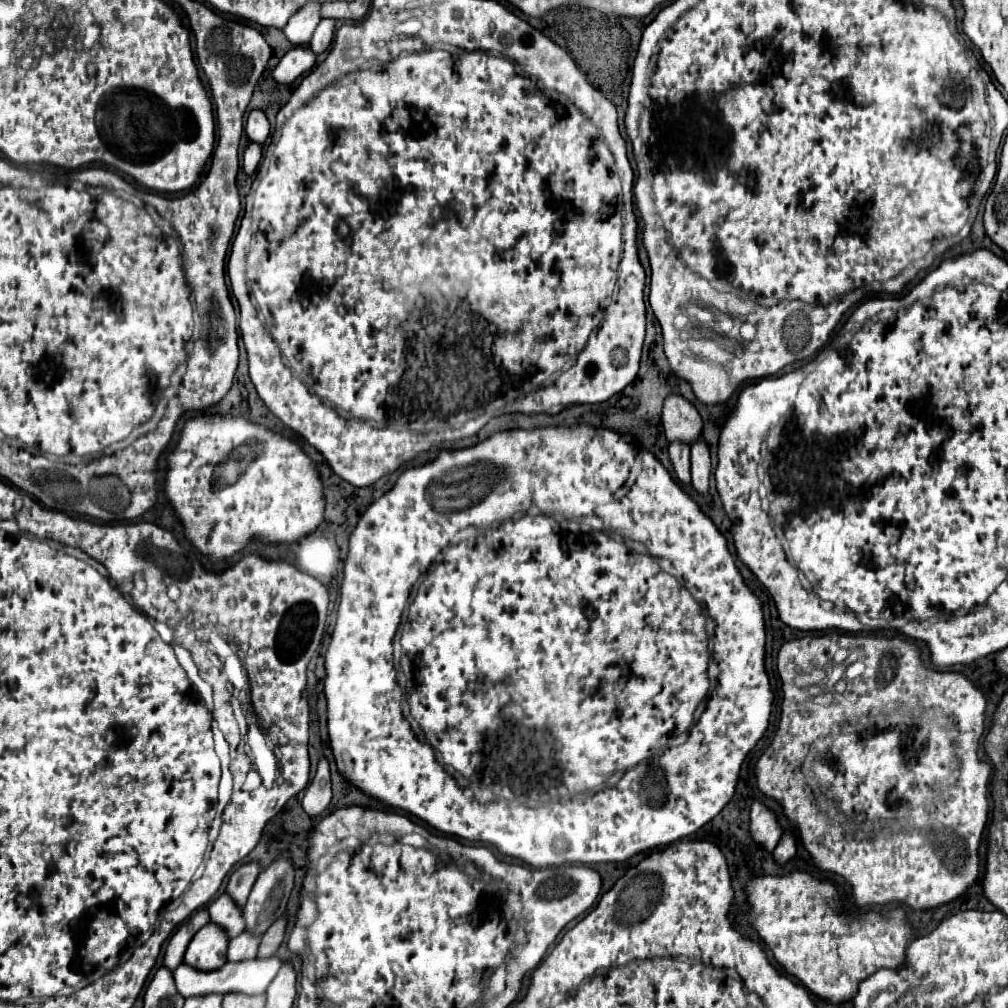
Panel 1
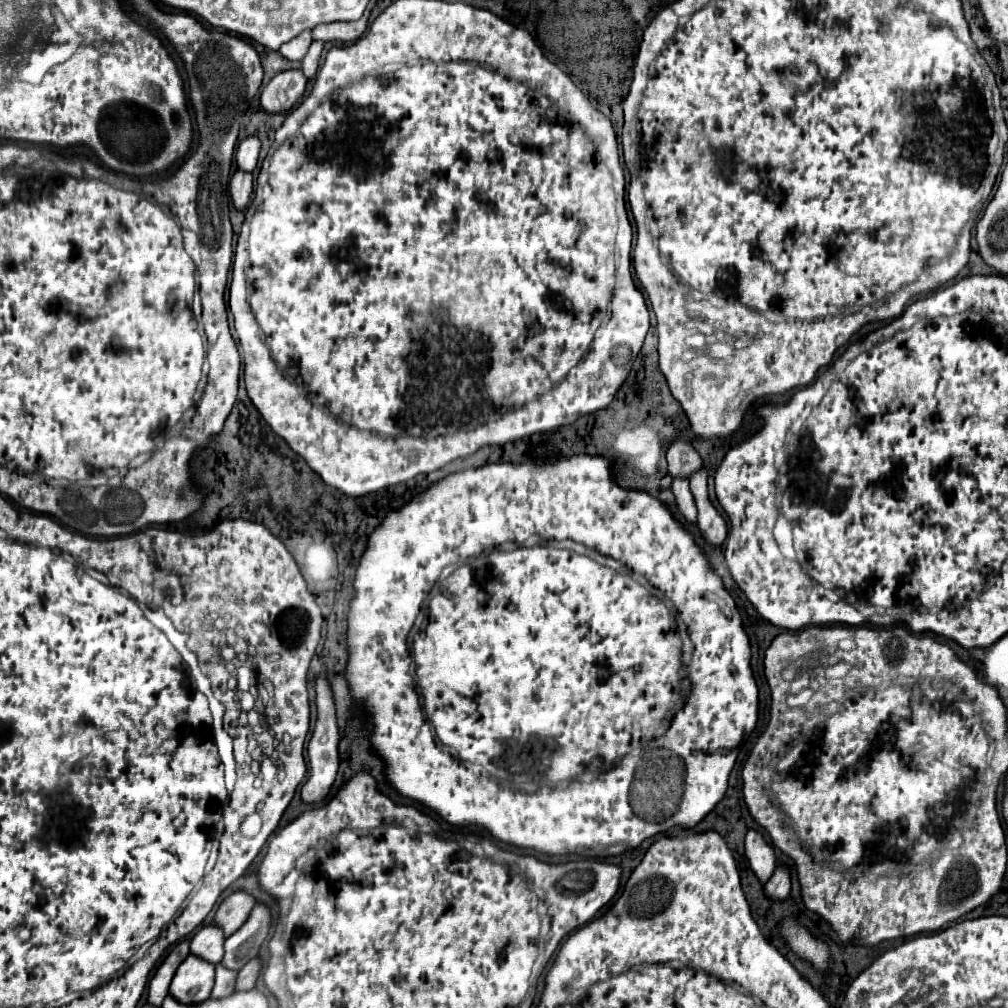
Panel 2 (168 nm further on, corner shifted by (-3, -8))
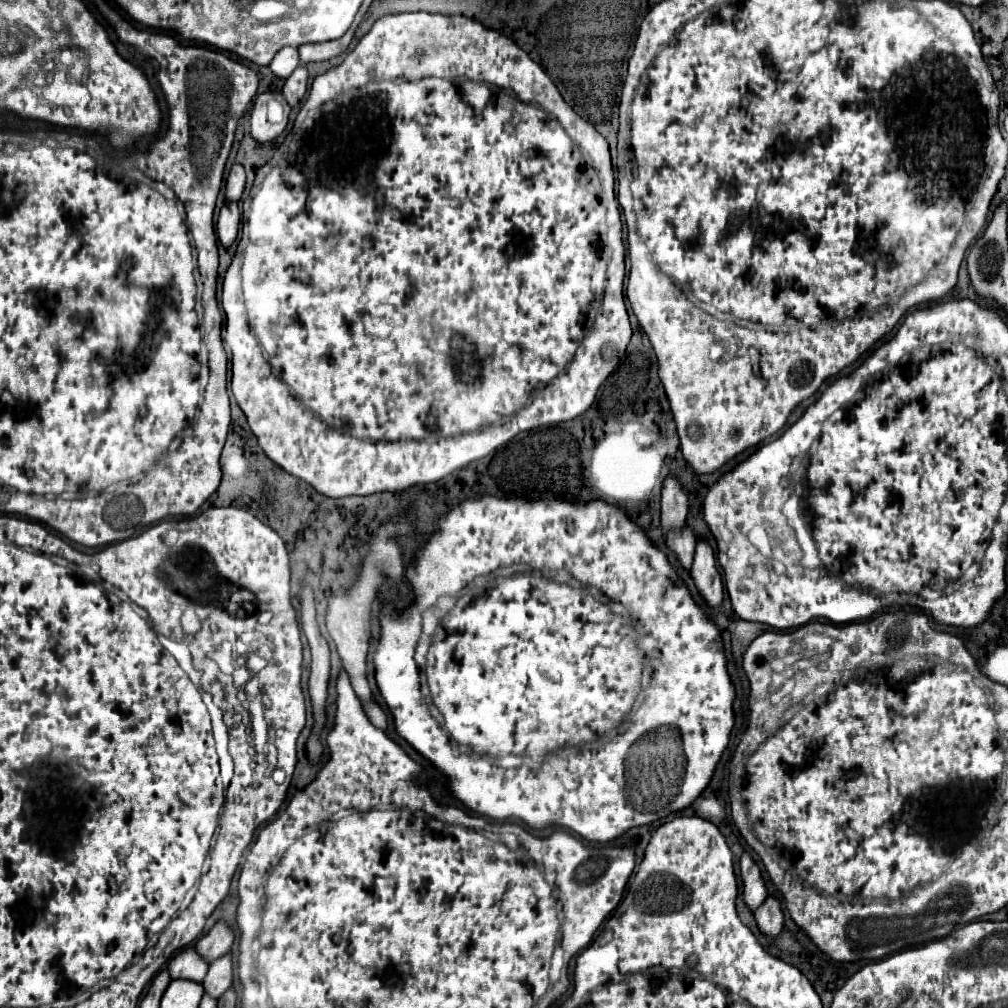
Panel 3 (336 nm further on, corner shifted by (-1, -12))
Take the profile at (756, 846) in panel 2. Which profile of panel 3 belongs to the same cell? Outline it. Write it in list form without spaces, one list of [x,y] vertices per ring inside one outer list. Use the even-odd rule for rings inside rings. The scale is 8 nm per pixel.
[[[745,851],[741,855],[741,877],[743,877],[743,899],[751,911],[755,911],[767,897],[767,887],[759,865]]]

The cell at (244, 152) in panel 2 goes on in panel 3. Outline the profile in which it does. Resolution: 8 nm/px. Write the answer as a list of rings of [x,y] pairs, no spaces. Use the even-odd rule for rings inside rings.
[[[237,163],[237,165],[231,167],[231,171],[229,171],[227,185],[225,185],[225,195],[227,195],[227,199],[231,199],[231,201],[239,201],[241,195],[243,195],[243,191],[245,191],[245,169],[243,169],[243,165]]]

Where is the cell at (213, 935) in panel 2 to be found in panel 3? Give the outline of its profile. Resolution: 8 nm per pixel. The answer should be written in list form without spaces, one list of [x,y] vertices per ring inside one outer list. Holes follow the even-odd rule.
[[[195,947],[183,949],[167,965],[171,979],[191,979],[191,981],[199,981],[199,983],[207,975],[207,967],[209,967],[209,963],[205,963],[205,959],[201,959],[201,955],[197,955]]]

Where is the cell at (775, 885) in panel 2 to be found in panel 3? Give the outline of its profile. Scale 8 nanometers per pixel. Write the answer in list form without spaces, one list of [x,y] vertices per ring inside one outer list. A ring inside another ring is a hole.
[[[767,897],[765,903],[761,907],[757,907],[755,921],[765,935],[777,937],[783,929],[783,911],[781,911],[779,899],[777,897]]]

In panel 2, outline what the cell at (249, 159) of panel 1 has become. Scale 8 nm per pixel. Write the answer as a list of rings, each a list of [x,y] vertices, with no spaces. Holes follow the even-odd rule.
[[[237,171],[231,177],[231,183],[229,183],[229,195],[231,195],[233,207],[237,211],[245,211],[245,207],[247,207],[247,203],[251,199],[251,191],[253,191],[253,177],[251,177],[251,173]]]

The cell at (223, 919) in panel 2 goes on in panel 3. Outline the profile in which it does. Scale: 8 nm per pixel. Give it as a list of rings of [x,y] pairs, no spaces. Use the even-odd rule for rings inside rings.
[[[217,921],[213,925],[213,929],[195,943],[195,947],[211,963],[211,961],[219,959],[221,955],[229,953],[233,941],[235,941],[235,931],[229,927],[229,923]]]

